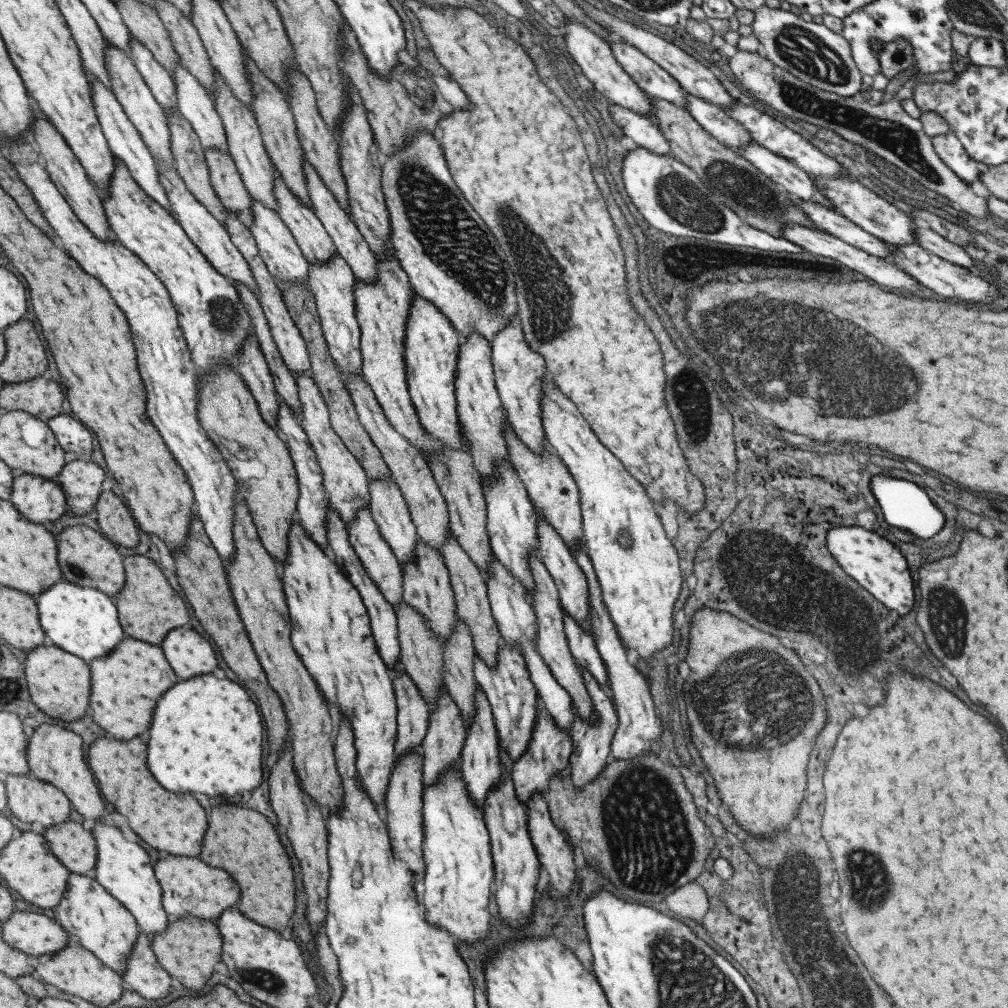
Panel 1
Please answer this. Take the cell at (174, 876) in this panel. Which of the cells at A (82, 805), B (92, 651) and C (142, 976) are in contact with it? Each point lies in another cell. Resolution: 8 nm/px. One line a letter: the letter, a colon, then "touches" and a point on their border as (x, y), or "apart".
A: apart
B: apart
C: apart

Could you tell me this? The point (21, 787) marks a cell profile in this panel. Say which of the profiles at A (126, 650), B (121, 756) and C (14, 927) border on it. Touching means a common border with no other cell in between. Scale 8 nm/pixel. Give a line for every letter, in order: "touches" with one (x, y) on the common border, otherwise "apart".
A: apart
B: apart
C: apart

